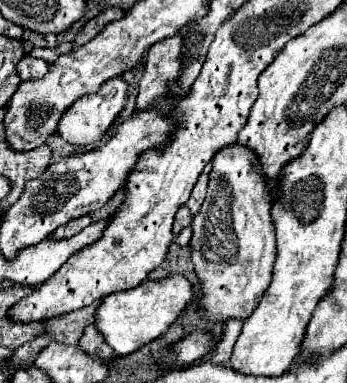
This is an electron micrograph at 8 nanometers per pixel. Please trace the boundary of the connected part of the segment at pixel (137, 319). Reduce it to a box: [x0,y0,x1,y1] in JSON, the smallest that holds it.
[96,276,192,356]

